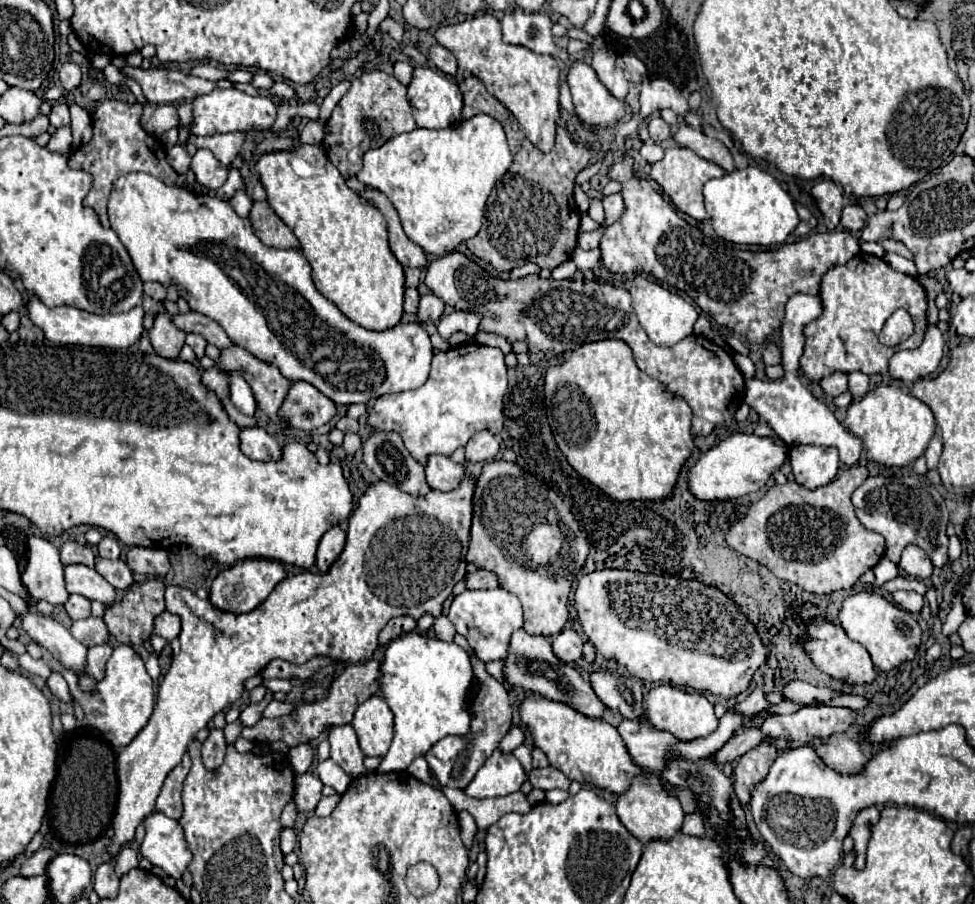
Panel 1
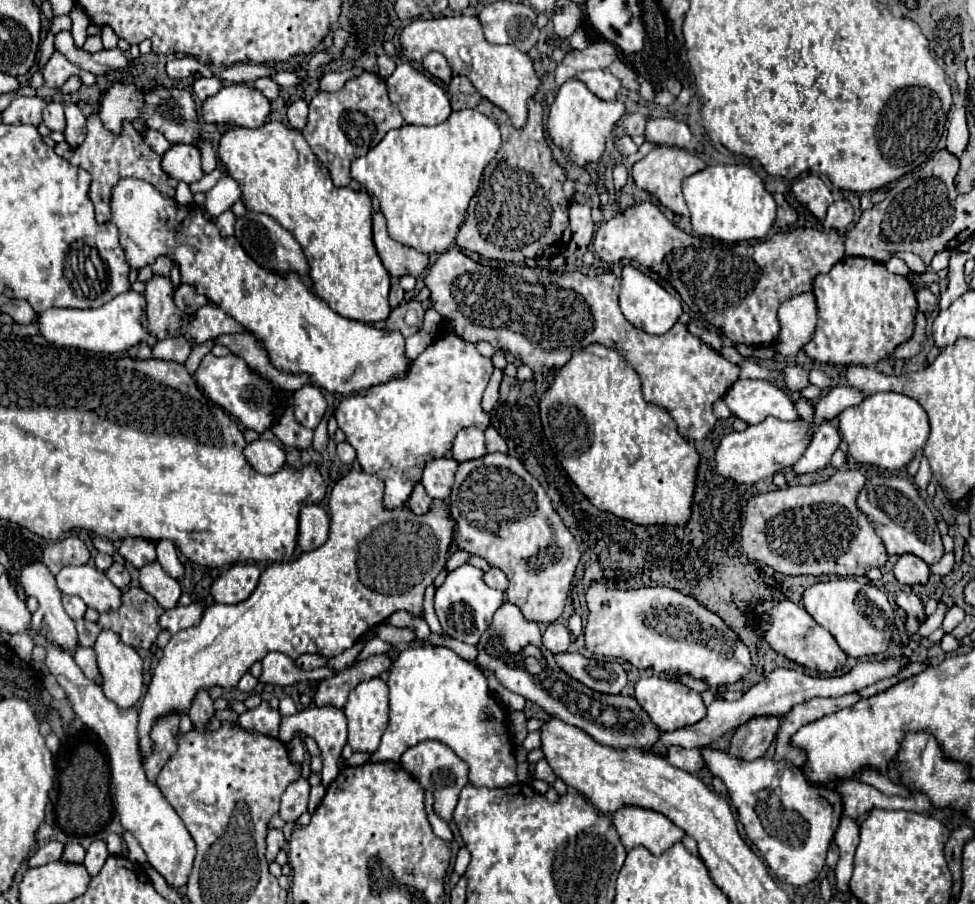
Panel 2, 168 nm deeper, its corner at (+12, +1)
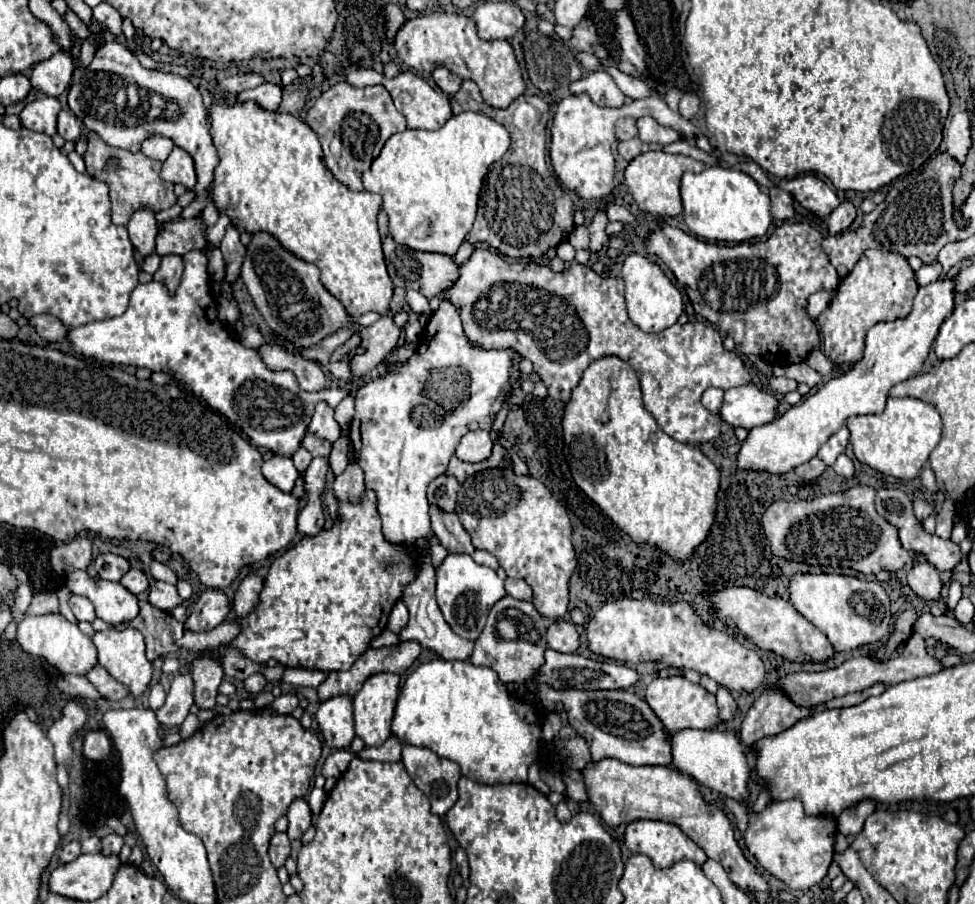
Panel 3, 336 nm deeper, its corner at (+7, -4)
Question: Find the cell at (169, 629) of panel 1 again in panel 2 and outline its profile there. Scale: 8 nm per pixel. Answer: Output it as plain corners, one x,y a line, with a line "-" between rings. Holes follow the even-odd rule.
193,601
191,605
187,607
173,607
173,609
167,609
161,617
161,627
167,629
169,633
177,633
181,629
187,629
187,627
193,627
201,621
201,615
203,615
203,609
205,609
205,601

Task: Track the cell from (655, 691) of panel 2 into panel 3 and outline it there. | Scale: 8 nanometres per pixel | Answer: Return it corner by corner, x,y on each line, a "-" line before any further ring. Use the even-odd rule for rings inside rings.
668,676
668,678
654,678
646,688
646,702
654,710
654,714
662,720
670,734
676,734
686,728
708,730
714,728
718,722
716,712
716,698
706,688
692,684
682,676

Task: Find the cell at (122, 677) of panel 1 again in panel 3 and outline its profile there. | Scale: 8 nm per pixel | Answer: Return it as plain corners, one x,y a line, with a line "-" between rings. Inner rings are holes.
108,628
104,632
96,632
92,642
98,650
98,662
108,670
112,678
116,678
120,684
128,688
132,698
138,698
152,680
152,664
144,654
144,636
136,628
126,628
126,630

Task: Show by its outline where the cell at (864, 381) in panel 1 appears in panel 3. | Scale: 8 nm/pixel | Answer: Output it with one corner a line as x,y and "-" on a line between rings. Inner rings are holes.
804,364
774,366
774,368
772,368
772,374
774,374
774,376
786,376
786,378
794,378
794,380
798,380
798,382
808,384
810,388
814,388
814,386
818,386
818,384
822,382
822,376
820,376
816,370
812,370
812,368
804,366

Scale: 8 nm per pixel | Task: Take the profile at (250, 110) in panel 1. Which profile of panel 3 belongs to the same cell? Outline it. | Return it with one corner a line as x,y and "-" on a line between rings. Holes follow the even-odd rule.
260,84
252,90
244,90
236,96
236,102
246,102
252,100
256,102
260,108
268,110
268,112
276,112
282,100
282,88
278,84

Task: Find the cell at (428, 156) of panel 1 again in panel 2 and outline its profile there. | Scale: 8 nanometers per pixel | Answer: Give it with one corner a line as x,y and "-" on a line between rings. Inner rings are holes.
463,109
433,127
403,125
389,131
377,147
351,163
351,177
379,199
395,241
419,253
443,253
453,245
483,169
499,147
499,127
483,113

